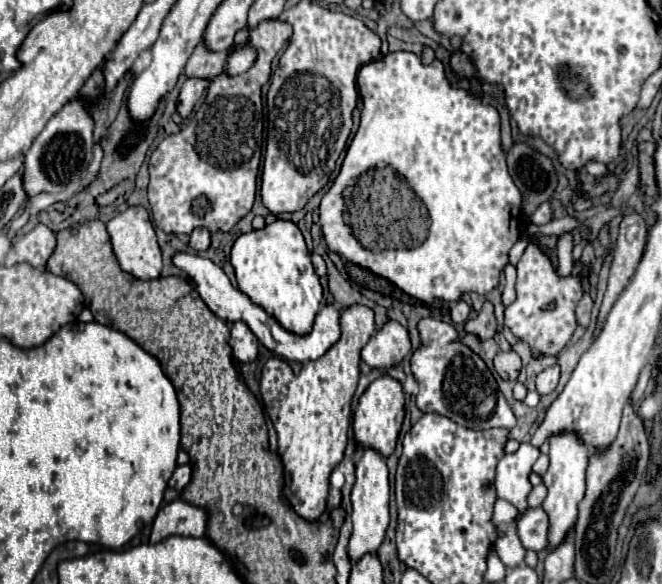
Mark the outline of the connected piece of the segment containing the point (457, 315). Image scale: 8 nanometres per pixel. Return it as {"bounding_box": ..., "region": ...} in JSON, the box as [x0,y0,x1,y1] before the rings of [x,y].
{"bounding_box":[450,299,472,323],"region":[[[460,299],[460,301],[450,309],[450,317],[452,317],[454,323],[464,323],[464,321],[468,319],[470,311],[472,311],[472,307],[470,307],[466,301]]]}

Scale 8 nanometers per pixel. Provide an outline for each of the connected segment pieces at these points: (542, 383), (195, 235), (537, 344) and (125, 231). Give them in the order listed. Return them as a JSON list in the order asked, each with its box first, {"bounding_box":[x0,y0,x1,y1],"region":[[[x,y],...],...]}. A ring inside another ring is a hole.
[{"bounding_box":[536,365,560,395],"region":[[[554,365],[554,367],[548,367],[544,369],[538,377],[536,377],[536,391],[540,395],[546,395],[546,393],[552,393],[558,385],[558,377],[560,377],[560,367]]]},{"bounding_box":[190,227,212,251],"region":[[[200,227],[200,229],[192,231],[192,235],[190,235],[190,247],[194,251],[206,251],[210,247],[210,243],[212,241],[210,241],[210,231],[208,229]]]},{"bounding_box":[504,243,584,357],"region":[[[530,243],[526,247],[516,269],[518,269],[516,301],[504,309],[504,325],[512,331],[514,337],[520,337],[530,345],[534,357],[542,357],[542,355],[558,357],[560,351],[566,347],[566,343],[572,339],[574,329],[578,327],[574,311],[580,297],[584,295],[582,275],[560,277],[550,257],[544,253],[544,249],[538,243]],[[550,301],[556,303],[556,309],[542,311],[542,307]]]},{"bounding_box":[106,207,162,279],"region":[[[128,207],[126,211],[118,213],[114,219],[110,219],[106,223],[110,239],[112,239],[112,247],[114,247],[114,255],[122,267],[122,271],[130,273],[136,279],[158,279],[160,271],[162,271],[162,255],[160,255],[160,247],[156,241],[156,233],[154,227],[150,223],[148,211],[144,207]]]}]

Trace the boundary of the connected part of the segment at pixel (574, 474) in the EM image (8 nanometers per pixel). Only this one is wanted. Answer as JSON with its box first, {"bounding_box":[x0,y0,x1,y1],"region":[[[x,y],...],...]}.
{"bounding_box":[542,433,590,549],"region":[[[556,433],[550,439],[550,467],[544,473],[544,485],[548,487],[548,495],[542,503],[544,511],[550,517],[550,549],[560,545],[568,533],[570,527],[576,525],[578,517],[578,503],[584,497],[584,475],[586,475],[586,465],[590,457],[590,447],[584,445],[582,437],[578,433]]]}

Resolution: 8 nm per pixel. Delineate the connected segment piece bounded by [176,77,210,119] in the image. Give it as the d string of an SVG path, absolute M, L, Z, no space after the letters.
M188 77L184 81L180 95L178 95L178 105L176 105L182 119L186 119L192 113L196 101L202 97L202 91L208 87L208 83L210 83L210 79L198 79L198 77Z

